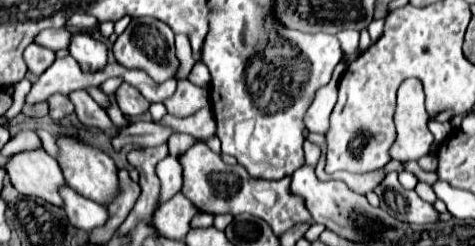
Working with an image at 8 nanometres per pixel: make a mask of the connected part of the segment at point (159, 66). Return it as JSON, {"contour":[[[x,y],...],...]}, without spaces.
{"contour":[[[151,17],[131,19],[127,29],[113,43],[113,55],[115,55],[117,63],[121,63],[125,67],[147,71],[157,83],[173,79],[173,75],[179,69],[179,61],[175,57],[175,45],[173,45],[171,27],[165,25],[163,21],[157,21],[157,19],[151,19]]]}

